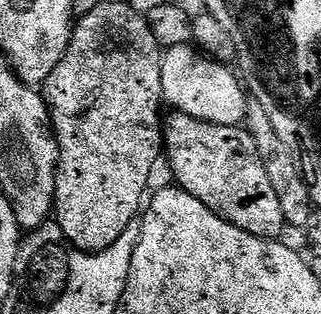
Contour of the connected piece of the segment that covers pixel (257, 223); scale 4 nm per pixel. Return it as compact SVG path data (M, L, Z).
M171 113L165 119L163 142L165 159L171 162L171 171L175 174L174 182L185 193L197 197L201 205L250 235L273 240L282 236L279 234L288 224L248 130L242 126L213 125L197 117Z

